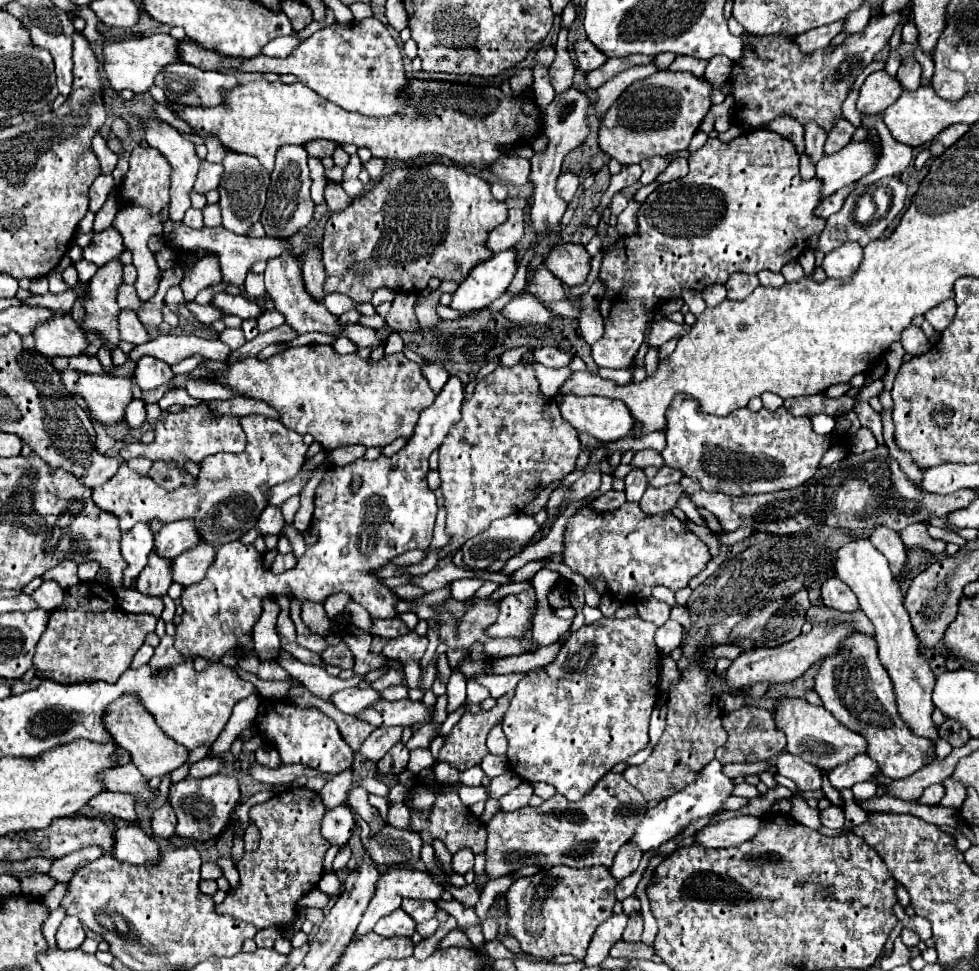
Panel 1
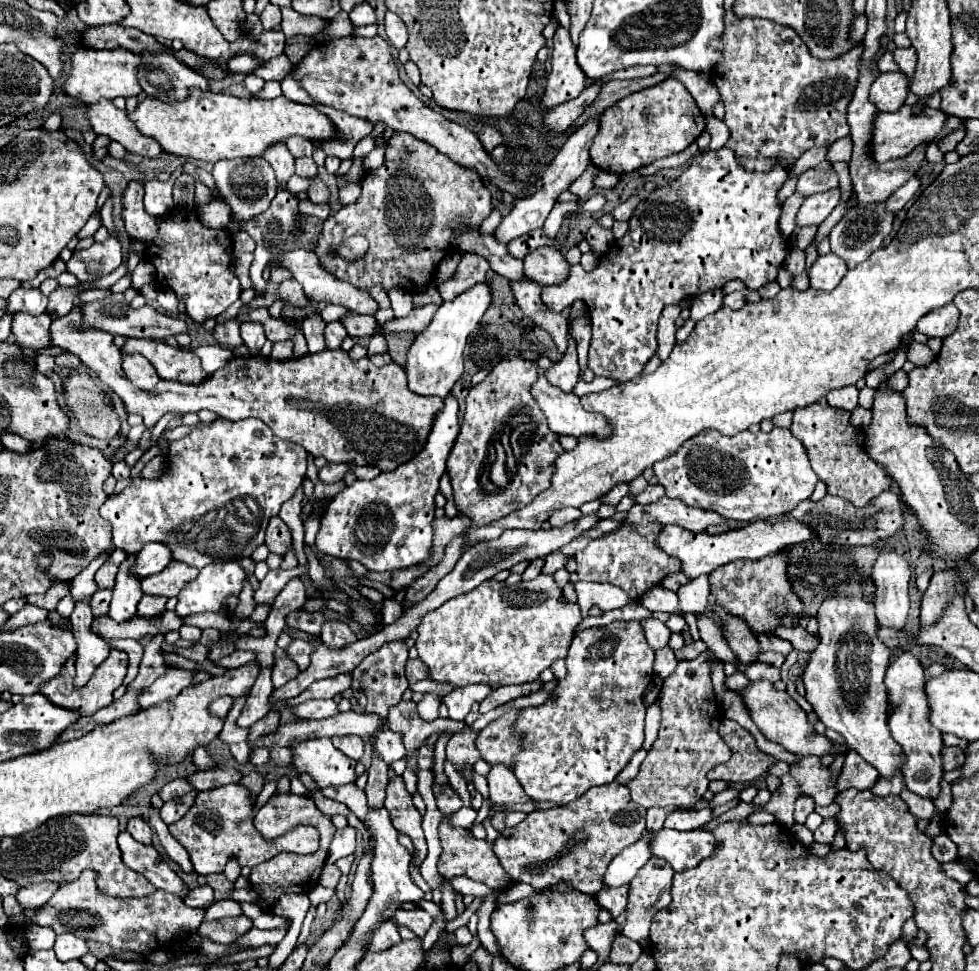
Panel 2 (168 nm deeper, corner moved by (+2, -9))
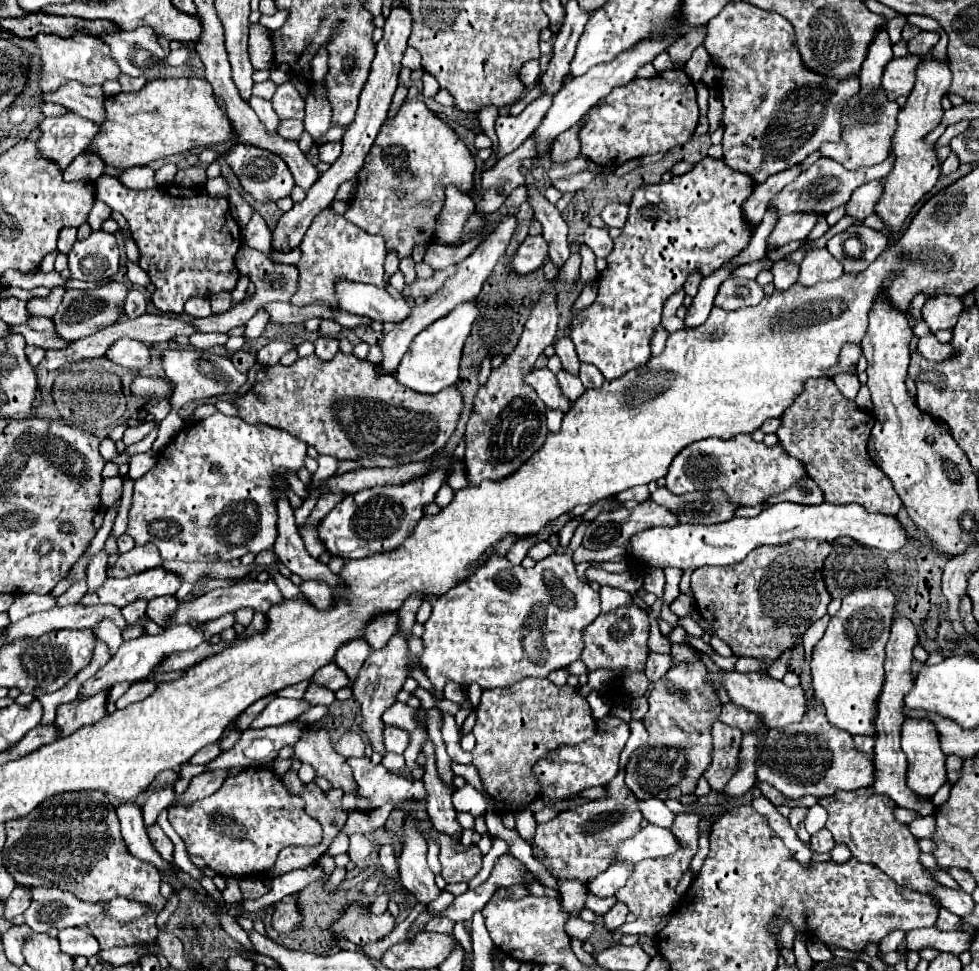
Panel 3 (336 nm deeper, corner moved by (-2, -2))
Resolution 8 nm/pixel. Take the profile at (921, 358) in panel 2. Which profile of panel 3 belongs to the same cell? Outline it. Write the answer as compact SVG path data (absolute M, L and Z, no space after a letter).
M926 334L918 340L918 352L926 358L926 360L934 360L934 362L944 362L948 358L952 358L956 354L952 344L942 344L936 340L934 334Z

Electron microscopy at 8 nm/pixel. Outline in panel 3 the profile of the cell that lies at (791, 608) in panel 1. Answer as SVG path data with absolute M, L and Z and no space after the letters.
M696 660L672 666L664 678L648 690L648 712L642 718L648 730L648 742L640 746L626 764L626 786L640 798L680 798L692 794L698 778L710 764L712 722L720 716L720 700L706 686L706 666Z

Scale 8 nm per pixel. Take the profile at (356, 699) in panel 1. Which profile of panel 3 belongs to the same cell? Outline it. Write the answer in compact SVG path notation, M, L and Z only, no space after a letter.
M274 698L252 722L250 728L268 728L268 726L282 726L286 722L292 722L298 718L304 710L308 710L310 704L304 700L292 700L292 698Z

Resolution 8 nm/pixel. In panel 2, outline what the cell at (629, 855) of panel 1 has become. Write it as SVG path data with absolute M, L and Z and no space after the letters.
M622 885L618 889L606 889L602 887L598 893L596 893L596 899L602 903L604 909L608 909L612 913L612 917L616 919L624 909L626 909L626 903L628 903L628 885Z

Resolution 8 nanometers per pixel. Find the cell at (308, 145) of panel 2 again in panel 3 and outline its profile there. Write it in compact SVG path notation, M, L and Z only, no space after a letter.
M280 120L278 124L278 134L288 140L298 140L304 130L304 124L300 120Z

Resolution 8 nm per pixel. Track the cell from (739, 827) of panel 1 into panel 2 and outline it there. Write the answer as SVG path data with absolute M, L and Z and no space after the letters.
M660 829L652 839L654 857L666 859L674 871L690 869L702 859L714 855L718 849L718 841L714 833L704 829L692 831L676 831L676 829Z

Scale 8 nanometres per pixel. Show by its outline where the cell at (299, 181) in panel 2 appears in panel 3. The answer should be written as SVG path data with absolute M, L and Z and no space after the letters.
M236 144L230 154L228 154L228 164L232 166L234 174L238 176L242 188L258 202L270 202L270 200L280 200L286 198L294 186L294 178L286 166L286 162L282 158L278 158L276 154L264 150L264 148L256 148L256 146L246 146L246 144Z

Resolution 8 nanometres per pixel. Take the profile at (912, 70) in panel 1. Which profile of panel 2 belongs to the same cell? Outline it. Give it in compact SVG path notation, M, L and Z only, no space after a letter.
M914 47L896 49L896 51L894 51L894 61L898 63L900 71L902 71L908 79L914 79L914 69L916 69L916 51L914 51Z

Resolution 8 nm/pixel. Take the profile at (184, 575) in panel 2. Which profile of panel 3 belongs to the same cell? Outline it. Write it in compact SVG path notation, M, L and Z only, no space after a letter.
M154 568L122 580L106 578L106 582L98 590L84 594L84 598L78 604L84 604L84 606L112 604L122 608L140 598L152 600L168 594L174 596L178 588L180 588L180 578L176 574L166 572L162 568Z

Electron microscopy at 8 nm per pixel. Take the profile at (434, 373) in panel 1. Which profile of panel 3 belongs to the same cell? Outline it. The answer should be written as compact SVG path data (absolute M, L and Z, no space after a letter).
M470 300L470 302L464 302L462 306L456 306L448 316L436 320L426 330L422 330L412 340L408 352L400 360L400 364L394 372L394 378L402 386L408 386L410 390L422 392L422 394L436 394L448 386L454 386L458 380L462 346L470 334L470 326L476 320L476 316L478 316L478 304L476 304L476 300Z

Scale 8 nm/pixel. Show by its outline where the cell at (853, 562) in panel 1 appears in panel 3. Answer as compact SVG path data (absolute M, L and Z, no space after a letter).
M906 720L902 726L902 750L908 758L908 788L920 796L932 798L946 782L946 756L940 750L940 736L936 726L928 720Z

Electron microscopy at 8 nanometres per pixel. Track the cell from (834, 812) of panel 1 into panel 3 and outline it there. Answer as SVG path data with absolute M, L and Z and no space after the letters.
M822 828L818 834L814 834L812 836L812 840L810 840L810 848L814 850L814 852L818 852L818 854L822 854L822 852L830 852L832 848L834 848L834 838L832 838L832 834L826 830L826 828Z

